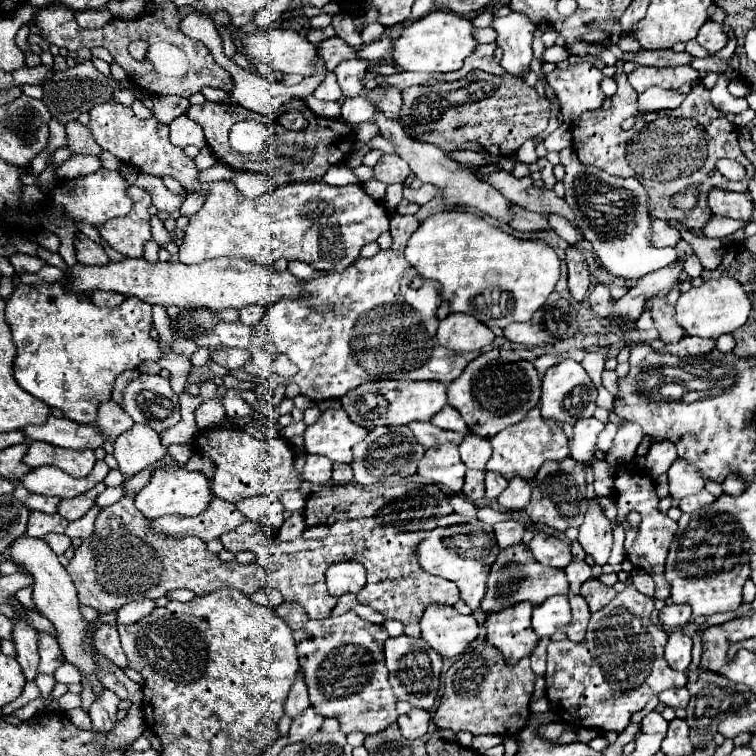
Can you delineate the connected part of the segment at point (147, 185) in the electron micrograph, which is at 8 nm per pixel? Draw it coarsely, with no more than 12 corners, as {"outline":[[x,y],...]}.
{"outline":[[139,173],[137,185],[151,193],[157,211],[179,209],[185,195],[175,195],[161,179]]}

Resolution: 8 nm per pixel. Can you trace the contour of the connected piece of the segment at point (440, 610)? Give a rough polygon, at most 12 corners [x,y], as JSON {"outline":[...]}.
{"outline":[[429,605],[421,635],[443,657],[479,635],[473,615]]}

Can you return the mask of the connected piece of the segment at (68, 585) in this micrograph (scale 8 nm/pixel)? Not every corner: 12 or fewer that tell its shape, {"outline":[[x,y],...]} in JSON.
{"outline":[[21,535],[9,557],[33,577],[33,601],[55,625],[65,659],[89,677],[95,695],[95,647],[77,591],[43,539]]}

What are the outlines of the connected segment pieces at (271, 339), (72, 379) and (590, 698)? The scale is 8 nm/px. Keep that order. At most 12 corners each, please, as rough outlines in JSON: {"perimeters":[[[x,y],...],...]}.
{"perimeters":[[[393,247],[305,281],[255,327],[199,347],[251,353],[245,371],[311,401],[373,379],[451,383],[481,351],[437,343],[439,283]],[[63,283],[7,299],[17,383],[93,423],[119,373],[159,361],[151,307]],[[631,583],[549,643],[555,715],[621,733],[687,673]]]}

